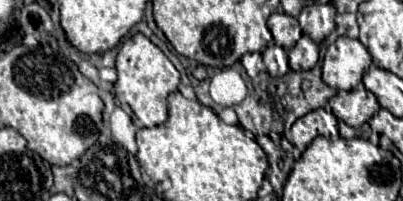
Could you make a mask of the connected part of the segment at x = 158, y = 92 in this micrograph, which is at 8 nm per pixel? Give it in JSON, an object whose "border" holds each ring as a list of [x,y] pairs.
{"border":[[[136,34],[120,46],[116,56],[116,70],[118,70],[118,80],[114,84],[114,92],[122,108],[124,106],[130,108],[132,122],[138,128],[152,128],[164,124],[168,118],[166,98],[180,84],[180,72],[166,58],[166,54],[156,44],[152,44],[144,34]]]}

